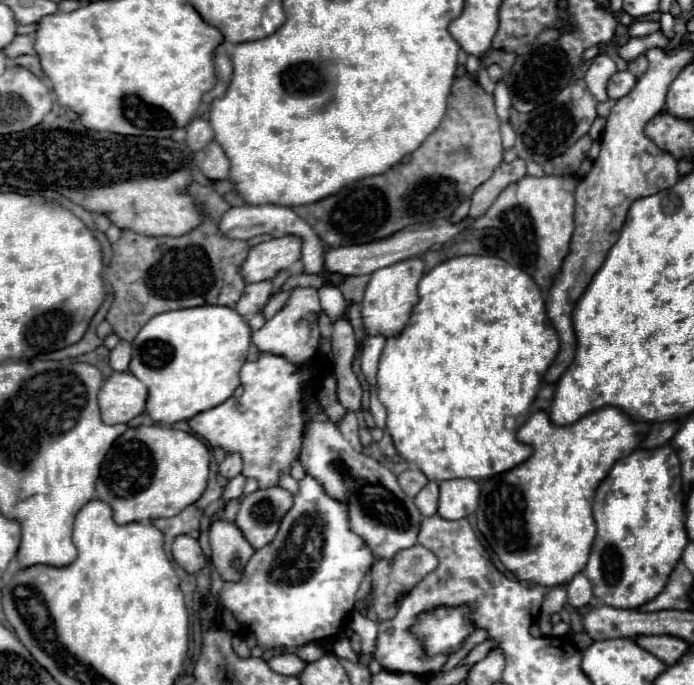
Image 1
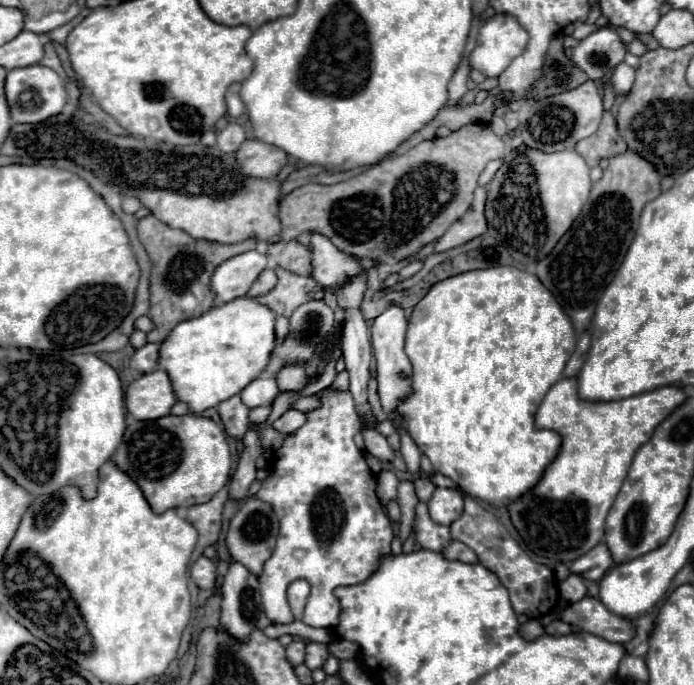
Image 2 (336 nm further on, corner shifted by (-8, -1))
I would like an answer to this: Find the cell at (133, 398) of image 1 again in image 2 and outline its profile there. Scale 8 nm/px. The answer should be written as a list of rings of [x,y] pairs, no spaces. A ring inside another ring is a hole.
[[[164,369],[140,375],[126,389],[126,407],[128,413],[138,421],[154,421],[162,415],[168,415],[176,395],[172,391],[170,377]]]

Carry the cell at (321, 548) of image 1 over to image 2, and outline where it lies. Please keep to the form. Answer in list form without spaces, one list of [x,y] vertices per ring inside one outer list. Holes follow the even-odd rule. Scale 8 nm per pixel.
[[[326,387],[314,397],[320,401],[320,407],[306,411],[306,423],[294,433],[286,435],[280,449],[272,451],[270,475],[262,481],[262,487],[256,493],[260,501],[272,505],[280,519],[280,535],[276,539],[274,553],[266,561],[260,575],[260,593],[262,609],[272,623],[292,623],[294,617],[286,601],[286,589],[290,581],[306,579],[310,583],[310,597],[302,621],[310,627],[334,629],[334,623],[338,623],[338,599],[334,599],[334,587],[362,583],[362,579],[368,579],[370,571],[378,567],[380,557],[390,553],[394,533],[390,519],[386,517],[384,507],[376,495],[376,477],[366,465],[362,451],[354,443],[354,435],[364,425],[364,415],[356,411],[350,391],[336,391]]]

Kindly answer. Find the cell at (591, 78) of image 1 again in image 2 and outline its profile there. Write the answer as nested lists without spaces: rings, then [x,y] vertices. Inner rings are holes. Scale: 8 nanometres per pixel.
[[[600,27],[574,47],[570,61],[592,81],[600,81],[622,63],[624,53],[626,45],[620,41],[618,33],[612,27]]]

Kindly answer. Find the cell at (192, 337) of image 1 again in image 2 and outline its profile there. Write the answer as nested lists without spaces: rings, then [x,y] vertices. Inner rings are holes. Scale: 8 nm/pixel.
[[[238,297],[230,303],[212,307],[198,319],[188,319],[178,323],[178,327],[174,327],[174,331],[166,337],[166,341],[160,347],[158,365],[170,375],[178,401],[188,403],[192,413],[202,413],[204,409],[216,407],[218,403],[238,395],[248,383],[258,379],[264,367],[268,365],[274,347],[276,347],[274,313],[266,305],[258,303],[256,299]]]

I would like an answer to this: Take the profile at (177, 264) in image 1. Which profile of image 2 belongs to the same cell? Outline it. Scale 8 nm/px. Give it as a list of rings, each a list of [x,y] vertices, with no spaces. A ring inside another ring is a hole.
[[[154,215],[140,219],[138,235],[154,263],[152,277],[150,277],[150,303],[152,305],[150,305],[148,317],[156,323],[156,329],[148,333],[150,343],[162,343],[178,323],[192,319],[192,317],[200,317],[210,307],[214,307],[216,299],[214,299],[214,293],[210,291],[210,277],[214,269],[222,261],[256,247],[254,239],[248,239],[236,245],[222,245],[222,243],[204,241],[204,239],[194,239],[186,231],[174,229],[162,223],[160,219],[156,219]]]

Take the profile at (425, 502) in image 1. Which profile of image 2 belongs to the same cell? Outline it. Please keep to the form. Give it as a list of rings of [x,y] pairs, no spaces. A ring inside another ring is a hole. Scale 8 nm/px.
[[[416,479],[416,481],[414,481],[414,489],[416,489],[416,495],[418,495],[418,499],[426,503],[426,501],[430,499],[430,495],[434,493],[436,485],[434,485],[430,479]]]

